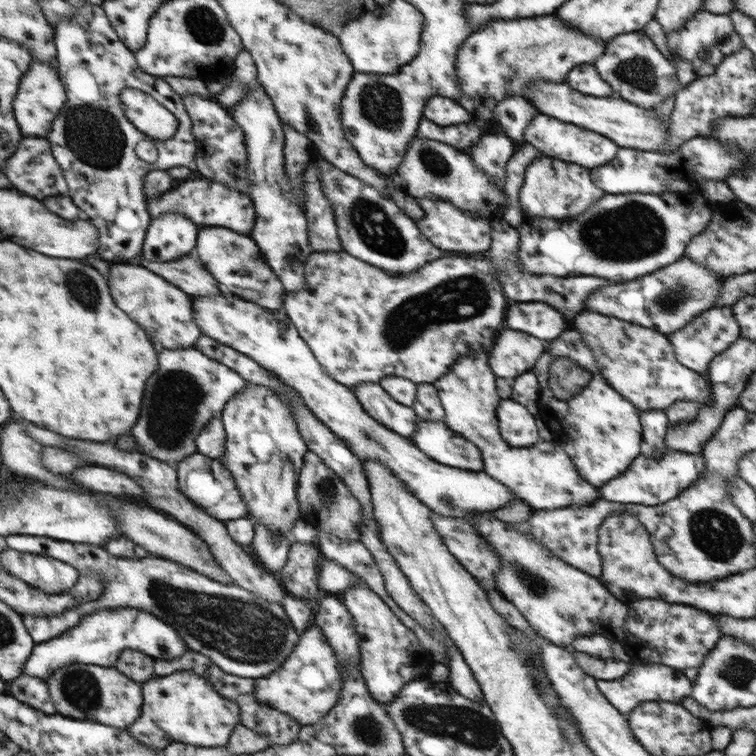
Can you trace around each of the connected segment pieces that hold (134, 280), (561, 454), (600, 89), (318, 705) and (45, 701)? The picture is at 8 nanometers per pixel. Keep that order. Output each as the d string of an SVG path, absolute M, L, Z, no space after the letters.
M128 262L126 266L112 268L110 282L112 290L116 290L119 307L145 327L148 334L158 338L165 348L176 350L194 347L203 335L193 319L192 295L176 288L175 284L153 270L136 262Z
M478 351L458 358L450 373L433 384L445 410L445 426L475 444L483 456L483 471L512 490L519 501L535 511L567 507L584 507L600 500L599 487L589 483L576 470L571 455L555 444L552 446L512 447L499 431L498 408L500 396L496 392L495 372L488 366L488 356Z
M593 64L576 65L568 74L566 82L582 94L598 98L618 96Z
M310 624L305 629L295 653L291 654L274 673L255 680L254 696L258 702L275 708L297 720L301 726L319 725L320 721L341 697L344 685L343 663L323 634L322 627Z
M26 676L18 678L16 682L12 682L12 694L16 698L20 698L26 704L32 704L38 710L44 710L48 714L56 714L59 709L52 702L52 694L50 694L50 686L47 679Z

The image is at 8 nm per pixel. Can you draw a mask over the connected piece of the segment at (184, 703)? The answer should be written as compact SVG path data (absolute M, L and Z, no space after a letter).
M178 670L168 676L157 675L143 687L143 716L128 729L142 744L160 752L176 742L195 747L226 746L235 726L242 722L239 704L220 693L210 679L192 670Z

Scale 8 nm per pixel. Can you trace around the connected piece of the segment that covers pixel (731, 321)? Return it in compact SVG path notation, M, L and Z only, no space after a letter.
M724 306L712 307L704 313L700 313L690 324L668 336L674 349L674 356L678 363L690 371L706 375L711 362L726 352L741 337L741 328L734 318L733 308Z

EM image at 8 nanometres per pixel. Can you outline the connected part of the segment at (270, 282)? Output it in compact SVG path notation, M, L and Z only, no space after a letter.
M220 226L201 227L199 245L194 255L203 261L224 290L270 310L278 310L283 306L280 279L263 259L258 245L249 235Z

